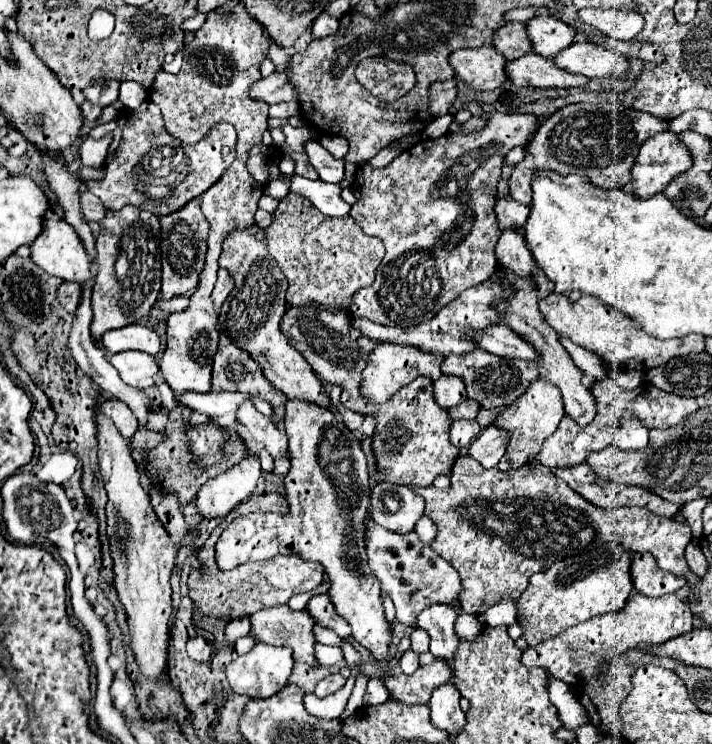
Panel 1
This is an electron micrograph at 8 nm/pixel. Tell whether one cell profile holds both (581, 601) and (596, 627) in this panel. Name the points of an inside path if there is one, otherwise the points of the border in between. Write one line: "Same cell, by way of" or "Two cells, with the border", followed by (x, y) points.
Two cells, with the border (542, 642), (558, 636), (561, 632), (566, 632), (577, 624), (589, 621), (591, 618), (622, 610), (630, 595), (634, 592)

